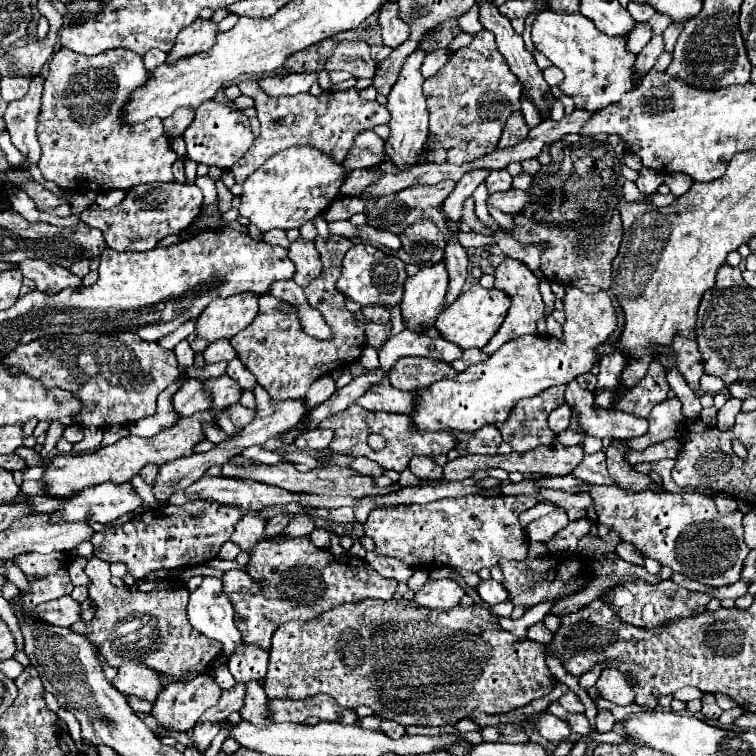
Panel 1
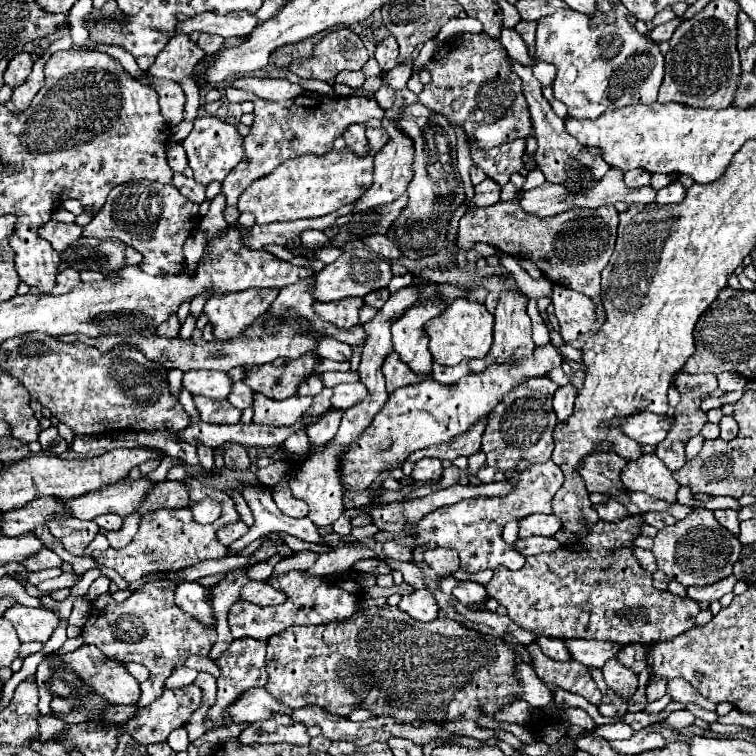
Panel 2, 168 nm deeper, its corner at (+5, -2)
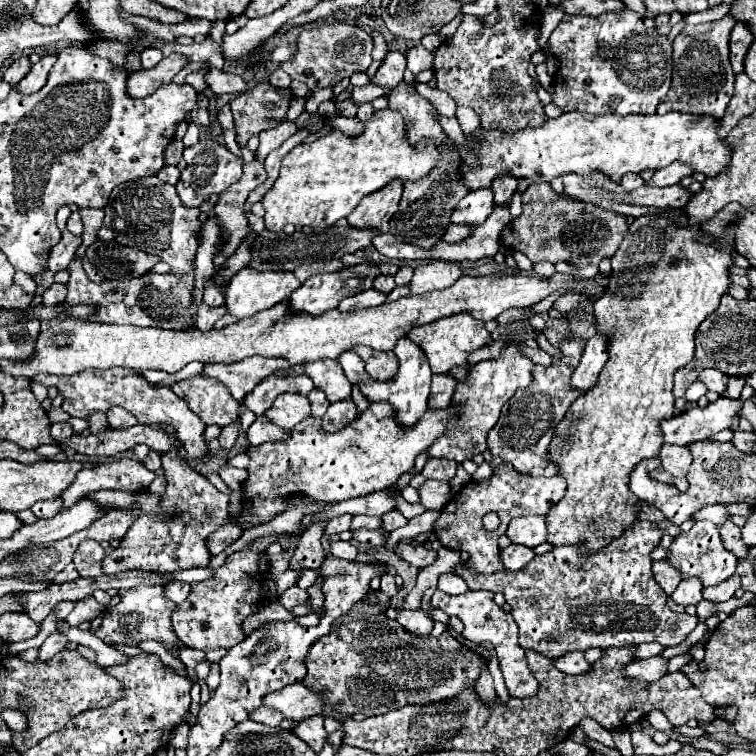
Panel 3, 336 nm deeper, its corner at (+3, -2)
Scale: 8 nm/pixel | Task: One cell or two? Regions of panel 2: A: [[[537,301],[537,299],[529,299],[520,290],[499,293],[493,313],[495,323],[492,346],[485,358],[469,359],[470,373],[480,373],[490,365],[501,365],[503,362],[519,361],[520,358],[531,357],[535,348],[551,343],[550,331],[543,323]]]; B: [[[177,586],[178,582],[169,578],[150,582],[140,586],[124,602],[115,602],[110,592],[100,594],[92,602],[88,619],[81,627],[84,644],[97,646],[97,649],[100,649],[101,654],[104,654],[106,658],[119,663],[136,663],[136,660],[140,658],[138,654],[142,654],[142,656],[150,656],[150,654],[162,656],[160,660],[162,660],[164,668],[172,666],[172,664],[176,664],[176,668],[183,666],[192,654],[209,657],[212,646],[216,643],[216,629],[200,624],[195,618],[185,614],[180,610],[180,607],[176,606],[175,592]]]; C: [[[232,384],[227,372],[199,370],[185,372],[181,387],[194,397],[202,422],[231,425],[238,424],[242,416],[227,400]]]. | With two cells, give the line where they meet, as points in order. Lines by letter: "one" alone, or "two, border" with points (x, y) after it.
A: two, border (529, 299), (525, 305), (525, 310), (530, 320), (531, 338), (537, 347)
B: one
C: two, border (194, 397), (198, 395), (226, 399)

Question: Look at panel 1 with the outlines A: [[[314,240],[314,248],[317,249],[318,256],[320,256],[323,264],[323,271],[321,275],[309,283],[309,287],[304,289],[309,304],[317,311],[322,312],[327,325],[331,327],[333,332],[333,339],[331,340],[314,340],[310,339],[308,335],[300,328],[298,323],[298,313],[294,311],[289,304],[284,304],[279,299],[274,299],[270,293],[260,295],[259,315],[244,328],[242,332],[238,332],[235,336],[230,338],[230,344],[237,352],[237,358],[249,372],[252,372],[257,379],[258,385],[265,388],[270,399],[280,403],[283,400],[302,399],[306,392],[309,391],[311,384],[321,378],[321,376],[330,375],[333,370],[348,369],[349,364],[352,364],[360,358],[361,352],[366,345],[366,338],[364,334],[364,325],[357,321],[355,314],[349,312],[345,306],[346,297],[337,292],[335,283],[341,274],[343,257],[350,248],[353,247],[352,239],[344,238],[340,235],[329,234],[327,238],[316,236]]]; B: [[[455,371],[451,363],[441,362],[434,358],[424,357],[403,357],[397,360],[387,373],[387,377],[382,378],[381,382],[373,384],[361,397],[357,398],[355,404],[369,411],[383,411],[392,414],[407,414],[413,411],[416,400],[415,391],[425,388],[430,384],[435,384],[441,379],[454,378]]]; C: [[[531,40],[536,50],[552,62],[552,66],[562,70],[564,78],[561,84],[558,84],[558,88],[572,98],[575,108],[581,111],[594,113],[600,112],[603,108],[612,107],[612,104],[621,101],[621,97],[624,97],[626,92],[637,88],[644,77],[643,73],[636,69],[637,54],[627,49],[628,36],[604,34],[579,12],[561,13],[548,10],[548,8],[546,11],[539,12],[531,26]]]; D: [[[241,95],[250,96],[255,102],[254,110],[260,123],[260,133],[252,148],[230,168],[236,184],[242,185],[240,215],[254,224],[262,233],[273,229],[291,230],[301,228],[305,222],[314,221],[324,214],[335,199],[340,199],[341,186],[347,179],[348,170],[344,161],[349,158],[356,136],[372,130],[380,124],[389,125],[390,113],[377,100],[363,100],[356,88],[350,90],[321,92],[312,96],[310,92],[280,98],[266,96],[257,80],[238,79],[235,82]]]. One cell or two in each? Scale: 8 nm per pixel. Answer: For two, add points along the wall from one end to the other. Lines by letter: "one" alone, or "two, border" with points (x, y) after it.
A: one
B: two, border (387, 376), (388, 381), (394, 387), (414, 393)
C: one
D: two, border (343, 163), (336, 161), (313, 145), (292, 145), (266, 159), (242, 182), (242, 185)

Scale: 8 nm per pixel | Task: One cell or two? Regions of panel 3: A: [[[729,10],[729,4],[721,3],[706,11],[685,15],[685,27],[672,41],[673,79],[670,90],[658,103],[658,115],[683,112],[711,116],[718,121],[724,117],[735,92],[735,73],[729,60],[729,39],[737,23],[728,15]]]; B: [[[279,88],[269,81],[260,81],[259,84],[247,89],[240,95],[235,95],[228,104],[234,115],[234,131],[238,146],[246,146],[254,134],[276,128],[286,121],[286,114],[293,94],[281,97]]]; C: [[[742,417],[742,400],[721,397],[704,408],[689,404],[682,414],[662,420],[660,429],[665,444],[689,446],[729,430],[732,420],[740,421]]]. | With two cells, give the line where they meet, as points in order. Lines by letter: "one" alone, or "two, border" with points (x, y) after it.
A: two, border (727, 15), (707, 22), (685, 25)
B: one
C: one

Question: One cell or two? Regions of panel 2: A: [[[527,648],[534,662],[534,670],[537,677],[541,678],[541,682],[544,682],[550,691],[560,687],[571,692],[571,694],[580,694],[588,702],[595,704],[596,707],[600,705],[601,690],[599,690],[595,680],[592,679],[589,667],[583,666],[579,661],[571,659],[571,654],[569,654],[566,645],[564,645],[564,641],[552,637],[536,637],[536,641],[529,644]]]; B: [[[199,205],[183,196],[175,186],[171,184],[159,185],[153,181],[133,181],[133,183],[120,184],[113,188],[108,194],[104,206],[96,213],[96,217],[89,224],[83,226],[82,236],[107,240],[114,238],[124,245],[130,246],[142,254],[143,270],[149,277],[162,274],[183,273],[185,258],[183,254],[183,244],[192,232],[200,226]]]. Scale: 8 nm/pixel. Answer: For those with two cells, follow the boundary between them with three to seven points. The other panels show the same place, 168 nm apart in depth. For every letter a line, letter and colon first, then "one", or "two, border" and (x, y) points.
A: two, border (535, 641), (539, 649), (548, 657), (557, 660), (571, 660)
B: one

